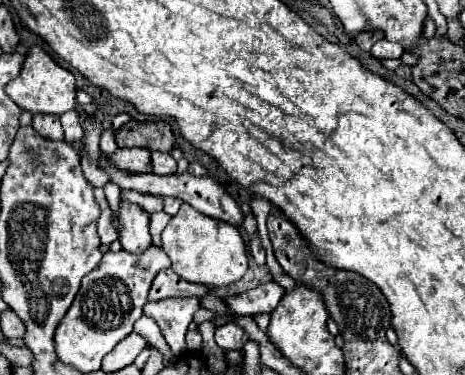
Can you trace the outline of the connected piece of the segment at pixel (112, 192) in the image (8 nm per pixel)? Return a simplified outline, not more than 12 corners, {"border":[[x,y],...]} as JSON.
{"border":[[109,181],[103,189],[111,211],[119,205],[119,187]]}

